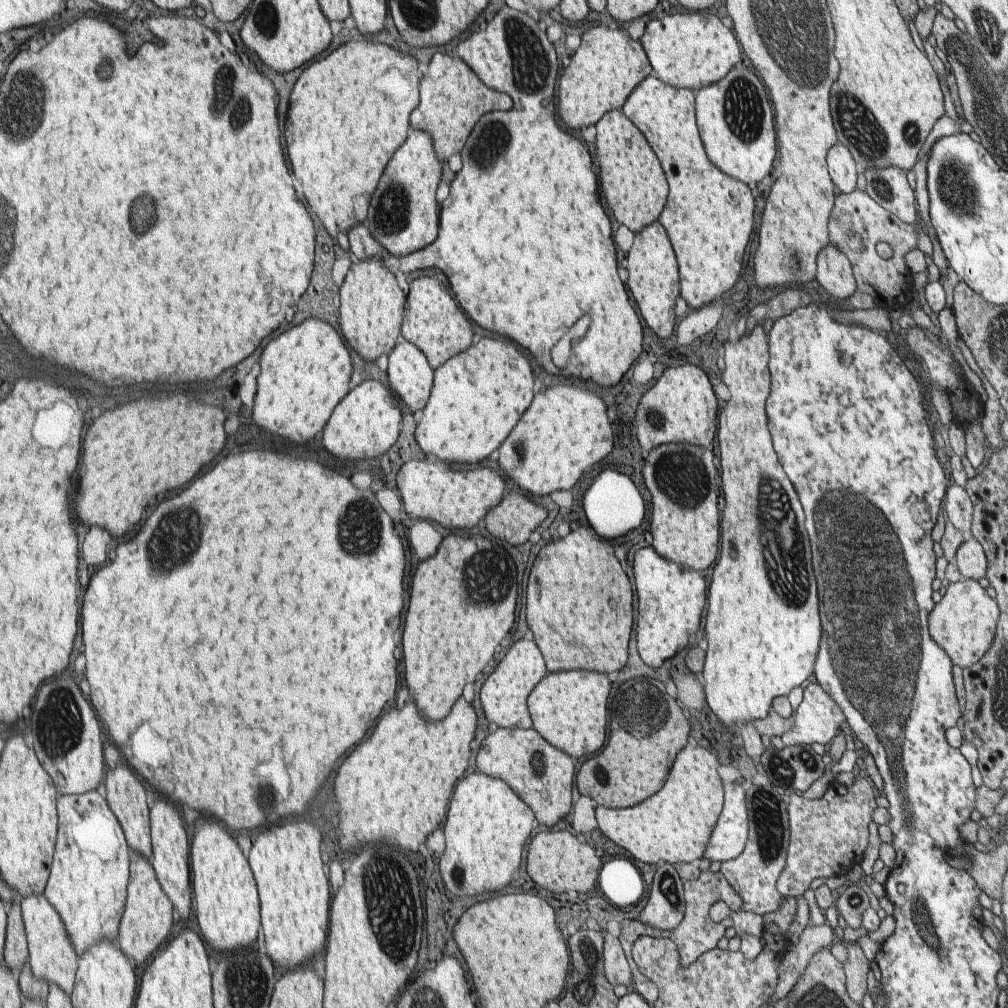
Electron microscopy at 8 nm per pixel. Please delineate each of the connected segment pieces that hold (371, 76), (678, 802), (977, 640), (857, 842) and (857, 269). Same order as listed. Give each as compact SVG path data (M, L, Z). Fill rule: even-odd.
M367 37L350 41L326 58L310 64L295 83L286 120L290 168L294 168L298 192L302 192L302 198L334 240L340 232L348 235L355 227L365 224L378 180L394 152L408 138L408 120L418 106L418 84L421 84L418 62L414 58Z
M700 746L684 748L666 779L665 786L650 798L627 809L597 805L598 828L612 842L625 848L646 864L660 862L698 863L709 846L710 837L722 812L724 791L718 776L718 758Z
M962 578L946 586L946 594L929 614L929 635L950 657L952 664L964 670L976 664L992 646L1000 609L994 595L978 581Z
M864 775L855 776L852 786L842 786L834 780L822 798L806 799L791 794L789 814L789 846L785 867L778 880L778 892L783 897L800 897L814 880L835 877L840 879L862 860L868 846L868 824L877 807L876 788Z
M858 188L851 193L838 193L835 205L829 216L829 242L835 244L851 262L857 288L868 295L872 302L883 307L901 308L909 305L914 296L914 276L905 263L905 256L918 246L918 230L916 223L900 220L895 214L880 206L866 191ZM876 244L888 244L892 248L892 256L882 258L876 251Z

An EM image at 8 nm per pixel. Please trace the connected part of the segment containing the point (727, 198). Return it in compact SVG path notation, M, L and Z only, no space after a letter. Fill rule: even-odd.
M653 74L648 75L640 84L638 92L626 99L621 111L643 132L654 148L669 181L669 198L661 212L660 223L668 232L675 248L680 265L680 296L691 306L700 309L719 302L722 295L729 291L740 278L742 254L754 232L754 196L742 181L723 173L704 152L701 132L696 126L696 94L690 89L677 89L667 85Z

